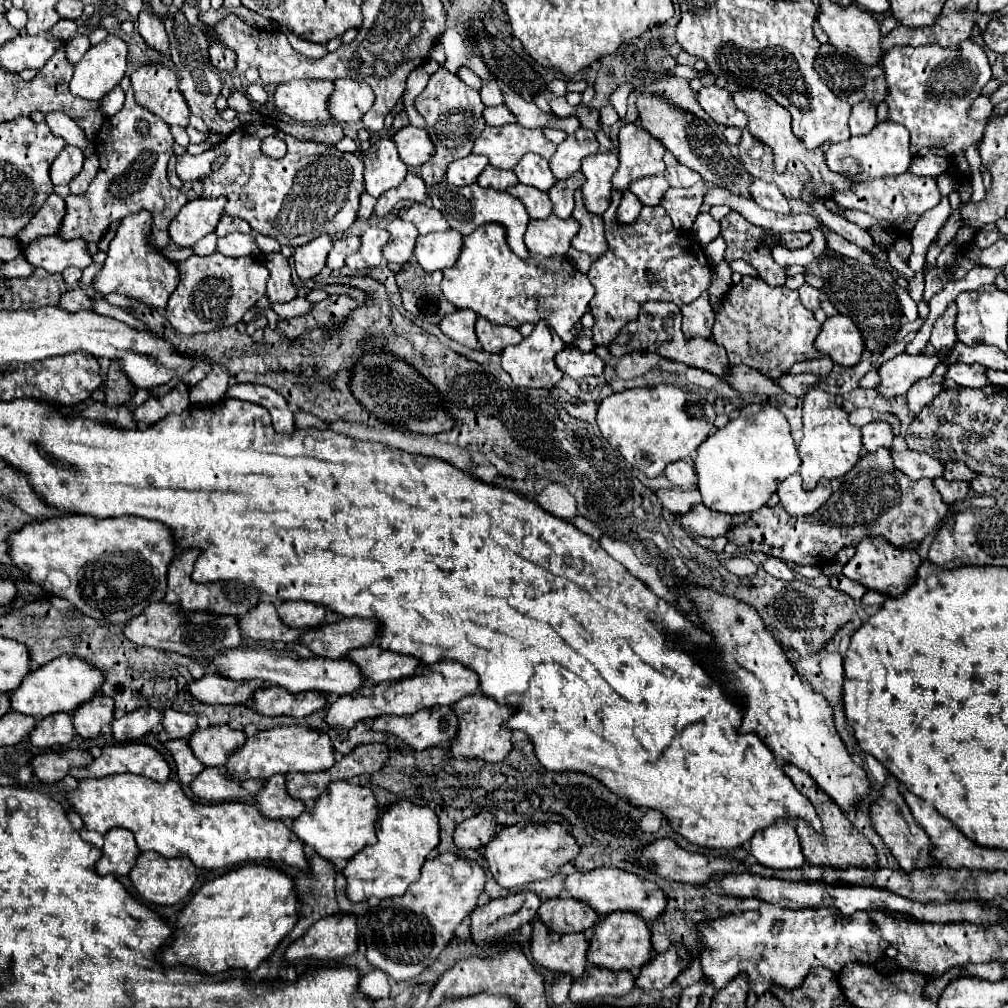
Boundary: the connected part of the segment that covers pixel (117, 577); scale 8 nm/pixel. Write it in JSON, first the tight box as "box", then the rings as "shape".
{"box":[7,515,175,623],"shape":[[[59,515],[45,521],[27,523],[19,531],[11,531],[7,539],[7,553],[15,567],[19,567],[27,577],[45,585],[51,569],[63,571],[71,585],[63,591],[51,587],[51,593],[67,599],[73,607],[97,621],[107,623],[127,623],[129,619],[141,615],[153,601],[165,599],[167,589],[167,567],[175,555],[175,545],[171,539],[171,531],[159,521],[147,521],[143,517],[115,517],[115,519],[97,519],[87,515]]]}

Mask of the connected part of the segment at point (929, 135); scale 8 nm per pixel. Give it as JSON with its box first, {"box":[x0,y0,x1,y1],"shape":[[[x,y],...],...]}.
{"box":[883,39,993,193],"shape":[[[971,39],[961,41],[957,49],[937,43],[923,47],[893,47],[883,55],[883,69],[889,85],[887,119],[909,129],[913,157],[937,155],[947,159],[947,175],[955,177],[955,191],[959,193],[969,173],[959,169],[957,157],[963,155],[971,143],[981,141],[985,129],[985,123],[973,121],[967,115],[977,95],[981,95],[981,89],[993,77],[983,47]]]}

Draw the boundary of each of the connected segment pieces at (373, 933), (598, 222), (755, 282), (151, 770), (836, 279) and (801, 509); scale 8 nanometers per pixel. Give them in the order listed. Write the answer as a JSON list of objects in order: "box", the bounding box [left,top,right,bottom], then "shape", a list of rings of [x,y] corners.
[{"box":[359,853,485,981],"shape":[[[443,853],[433,859],[427,859],[421,867],[419,881],[411,883],[409,891],[405,891],[405,895],[379,901],[379,905],[369,909],[359,919],[359,933],[367,947],[367,961],[375,969],[381,969],[383,973],[391,975],[395,981],[409,981],[409,979],[417,977],[421,971],[425,971],[427,967],[431,967],[435,963],[439,953],[451,941],[455,927],[467,915],[471,915],[471,911],[477,907],[477,897],[483,893],[483,885],[485,885],[485,873],[477,861],[465,859],[457,853]]]},{"box":[571,189,607,259],"shape":[[[581,189],[575,191],[573,217],[579,221],[581,227],[579,227],[579,233],[573,237],[571,245],[577,251],[583,251],[583,253],[591,255],[593,259],[603,255],[607,251],[607,241],[605,241],[605,231],[603,231],[603,217],[593,215],[593,213],[589,213],[585,209],[585,201],[583,201]]]},{"box":[713,277,821,379],"shape":[[[743,277],[723,297],[721,307],[715,311],[713,341],[723,345],[731,365],[747,365],[759,369],[773,379],[785,375],[795,361],[821,357],[813,341],[819,335],[821,323],[799,301],[797,291],[785,287],[771,287],[763,279]]]},{"box":[69,741,169,781],"shape":[[[133,741],[127,745],[107,745],[91,765],[69,771],[77,781],[89,777],[101,779],[113,773],[135,773],[153,781],[167,781],[169,765],[153,747]]]},{"box":[819,251,901,355],"shape":[[[827,251],[819,257],[819,269],[821,277],[825,279],[823,293],[833,303],[833,307],[841,313],[853,319],[853,323],[859,327],[867,353],[875,355],[879,347],[887,347],[895,343],[897,333],[901,331],[901,303],[895,293],[895,279],[887,271],[879,271],[873,265],[865,265],[859,259],[845,257],[835,251]]]},{"box":[777,473,831,515],"shape":[[[795,473],[779,483],[777,495],[789,515],[811,515],[831,497],[831,485],[827,479],[821,479],[813,491],[805,491],[801,487],[801,475]]]}]

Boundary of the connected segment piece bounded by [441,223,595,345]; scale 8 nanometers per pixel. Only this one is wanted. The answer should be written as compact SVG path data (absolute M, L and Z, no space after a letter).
M489 223L463 237L463 249L451 269L443 269L441 291L457 309L471 309L479 317L497 325L519 327L523 323L545 321L569 345L575 335L571 329L589 311L593 285L579 273L567 257L535 255L527 261L509 251L501 225Z

